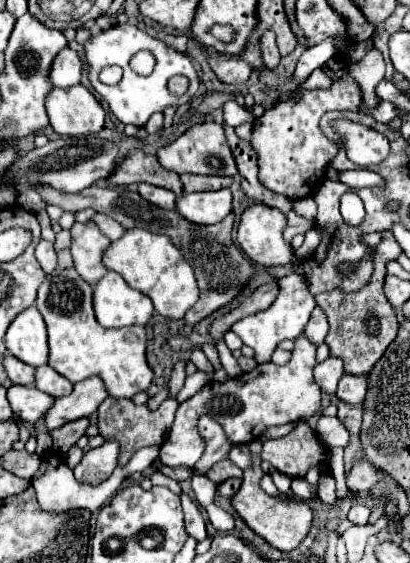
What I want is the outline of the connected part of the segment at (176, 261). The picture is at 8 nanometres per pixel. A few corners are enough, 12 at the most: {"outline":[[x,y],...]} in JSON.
{"outline":[[128,229],[102,263],[168,319],[198,301],[192,267],[166,239]]}

